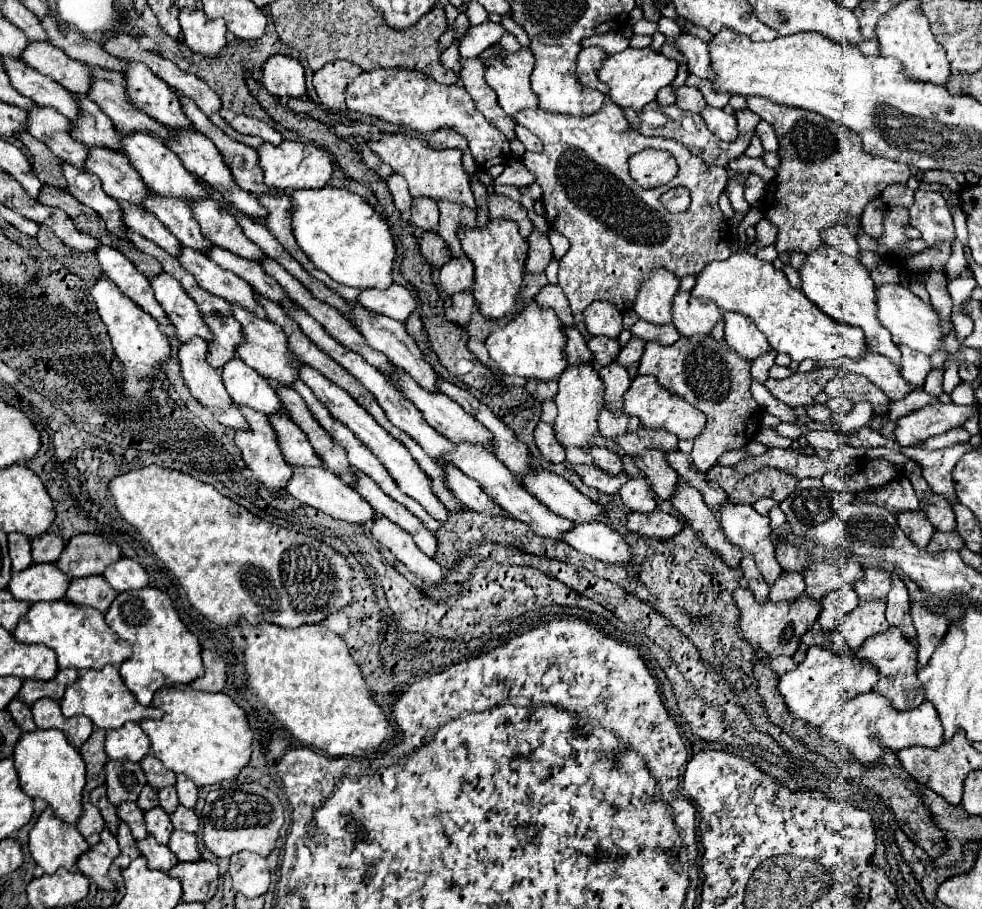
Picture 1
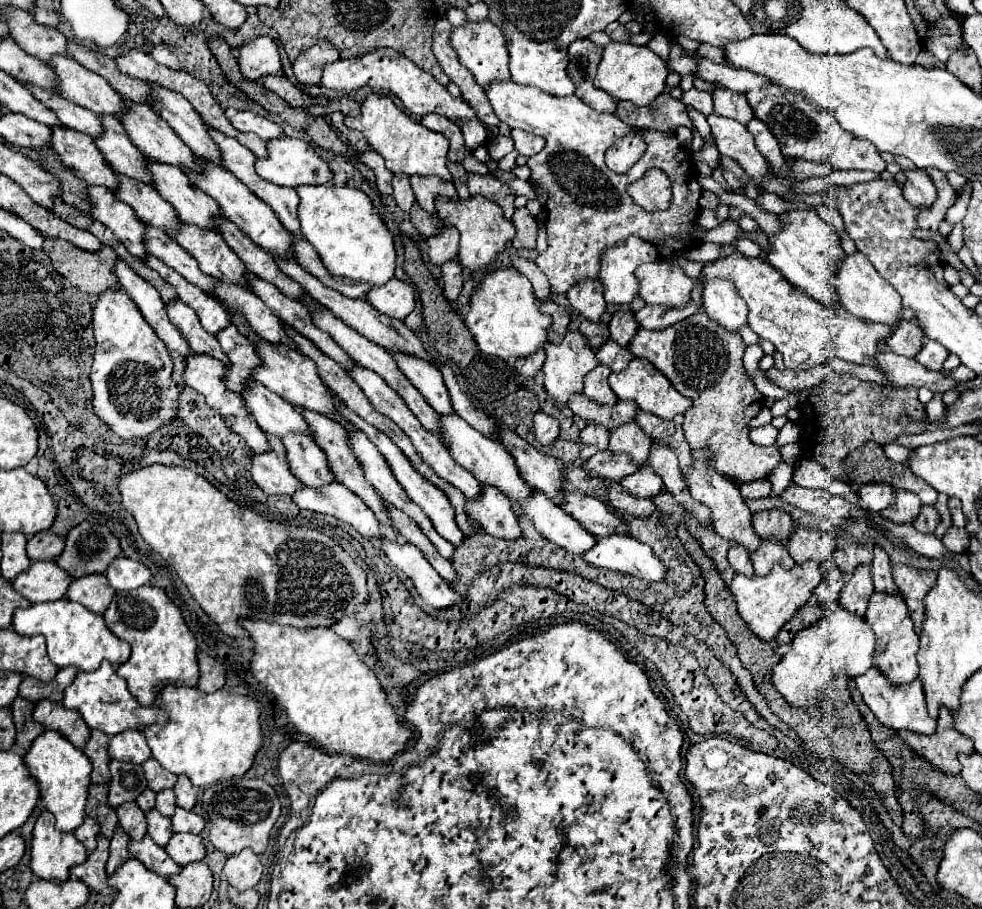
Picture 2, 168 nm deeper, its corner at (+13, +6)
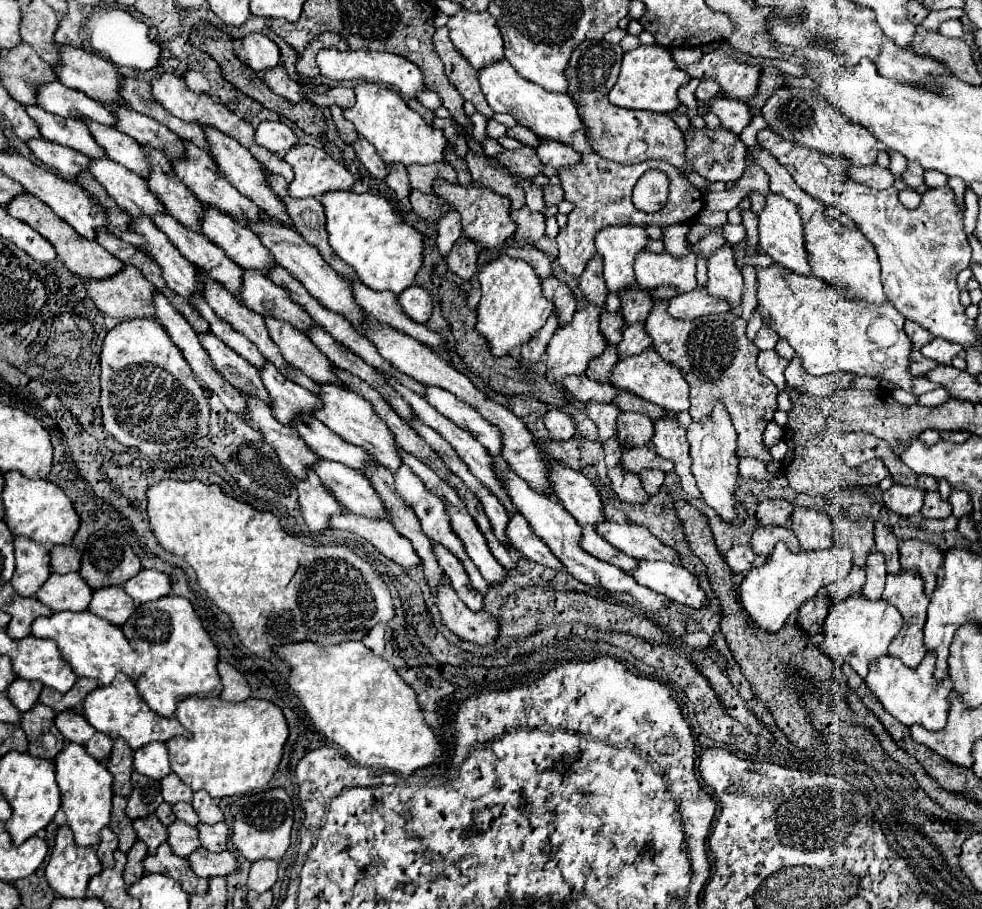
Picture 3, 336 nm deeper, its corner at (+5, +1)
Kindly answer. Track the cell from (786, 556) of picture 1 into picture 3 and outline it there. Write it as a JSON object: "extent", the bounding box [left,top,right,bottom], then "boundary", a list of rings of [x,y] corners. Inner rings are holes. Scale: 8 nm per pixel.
{"extent":[757,499,793,525],"boundary":[[[763,499],[757,503],[757,521],[759,525],[789,525],[793,505],[787,499]]]}

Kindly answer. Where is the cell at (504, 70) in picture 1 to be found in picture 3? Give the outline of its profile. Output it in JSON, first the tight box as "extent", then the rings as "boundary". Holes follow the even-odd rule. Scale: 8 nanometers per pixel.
{"extent":[447,9,503,69],"boundary":[[[461,9],[449,17],[447,27],[453,45],[475,69],[503,59],[503,39],[497,21],[489,15],[489,11],[473,13]]]}

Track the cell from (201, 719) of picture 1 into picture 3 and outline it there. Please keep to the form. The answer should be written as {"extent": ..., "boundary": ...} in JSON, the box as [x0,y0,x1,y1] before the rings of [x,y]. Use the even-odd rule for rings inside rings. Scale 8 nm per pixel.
{"extent":[167,697,289,799],"boundary":[[[189,697],[177,705],[179,723],[187,727],[193,739],[173,737],[167,743],[173,773],[177,773],[193,791],[207,791],[215,799],[261,791],[271,781],[283,755],[289,727],[283,711],[271,701],[247,699],[229,703],[223,699]]]}

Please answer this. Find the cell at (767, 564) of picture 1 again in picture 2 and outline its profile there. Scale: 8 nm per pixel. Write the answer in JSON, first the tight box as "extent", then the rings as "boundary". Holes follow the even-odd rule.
{"extent":[687,450,761,552],"boundary":[[[707,450],[701,452],[693,452],[693,468],[687,474],[687,486],[691,490],[691,496],[705,504],[711,514],[713,514],[713,530],[723,536],[723,538],[731,538],[733,542],[745,546],[749,552],[755,552],[761,546],[761,538],[757,538],[755,530],[753,530],[753,522],[751,522],[751,512],[747,508],[747,504],[743,502],[739,488],[735,484],[731,484],[725,476],[721,476],[717,470],[707,466]]]}

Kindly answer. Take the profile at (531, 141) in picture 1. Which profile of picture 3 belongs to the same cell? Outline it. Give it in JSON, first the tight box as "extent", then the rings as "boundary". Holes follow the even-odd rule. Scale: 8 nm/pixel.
{"extent":[537,141,581,169],"boundary":[[[541,141],[537,147],[537,155],[543,165],[561,169],[561,167],[573,167],[575,163],[581,161],[581,153],[575,151],[573,147],[559,143],[559,141]]]}

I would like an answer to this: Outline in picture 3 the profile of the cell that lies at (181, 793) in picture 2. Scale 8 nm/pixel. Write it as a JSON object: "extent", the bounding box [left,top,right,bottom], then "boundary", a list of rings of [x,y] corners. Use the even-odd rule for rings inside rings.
{"extent":[193,791,223,825],"boundary":[[[197,791],[193,795],[193,809],[197,811],[203,825],[215,825],[215,823],[223,821],[223,813],[217,807],[217,801],[211,799],[207,791]]]}

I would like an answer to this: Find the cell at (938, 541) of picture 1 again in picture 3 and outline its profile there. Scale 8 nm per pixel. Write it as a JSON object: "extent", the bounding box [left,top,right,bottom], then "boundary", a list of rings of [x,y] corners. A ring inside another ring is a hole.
{"extent":[921,491,951,519],"boundary":[[[927,491],[925,505],[921,507],[921,515],[925,519],[947,519],[951,515],[951,503],[941,499],[939,491]]]}

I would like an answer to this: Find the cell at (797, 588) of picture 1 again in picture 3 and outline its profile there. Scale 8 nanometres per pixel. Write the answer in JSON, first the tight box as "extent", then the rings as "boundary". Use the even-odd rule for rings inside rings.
{"extent":[751,525,799,555],"boundary":[[[759,525],[755,531],[753,531],[753,537],[751,537],[751,547],[753,551],[757,551],[759,555],[771,555],[773,553],[773,547],[777,541],[783,541],[787,543],[787,547],[791,551],[799,551],[799,539],[795,537],[795,533],[787,527],[777,527],[777,525]]]}

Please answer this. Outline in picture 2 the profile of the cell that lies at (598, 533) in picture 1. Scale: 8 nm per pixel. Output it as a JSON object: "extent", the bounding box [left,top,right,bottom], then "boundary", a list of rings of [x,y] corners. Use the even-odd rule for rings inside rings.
{"extent":[583,534,665,582],"boundary":[[[623,534],[597,536],[595,546],[583,558],[593,566],[627,572],[647,582],[659,582],[665,576],[665,566],[653,556],[653,550]]]}

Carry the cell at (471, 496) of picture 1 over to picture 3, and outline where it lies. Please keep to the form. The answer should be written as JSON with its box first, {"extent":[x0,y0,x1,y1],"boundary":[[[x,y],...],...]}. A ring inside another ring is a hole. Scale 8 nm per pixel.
{"extent":[507,513,563,569],"boundary":[[[521,513],[511,515],[511,521],[507,525],[507,537],[523,557],[551,569],[563,569],[563,563],[549,551],[549,547],[545,547],[541,539],[537,539],[537,535],[533,535],[533,529]]]}

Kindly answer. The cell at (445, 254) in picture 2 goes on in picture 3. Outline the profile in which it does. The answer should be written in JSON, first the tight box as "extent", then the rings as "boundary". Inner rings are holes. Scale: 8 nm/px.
{"extent":[437,211,461,257],"boundary":[[[449,211],[445,213],[439,221],[437,221],[437,249],[443,257],[449,255],[453,243],[457,237],[461,237],[461,217],[457,215],[457,211]]]}

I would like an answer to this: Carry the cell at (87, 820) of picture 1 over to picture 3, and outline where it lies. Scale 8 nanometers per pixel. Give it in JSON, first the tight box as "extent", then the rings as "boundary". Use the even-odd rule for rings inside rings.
{"extent":[97,827,119,867],"boundary":[[[105,827],[105,831],[101,833],[101,843],[97,847],[97,855],[99,855],[101,863],[103,863],[103,867],[113,867],[115,865],[113,853],[117,851],[117,843],[119,843],[117,835],[109,827]]]}

